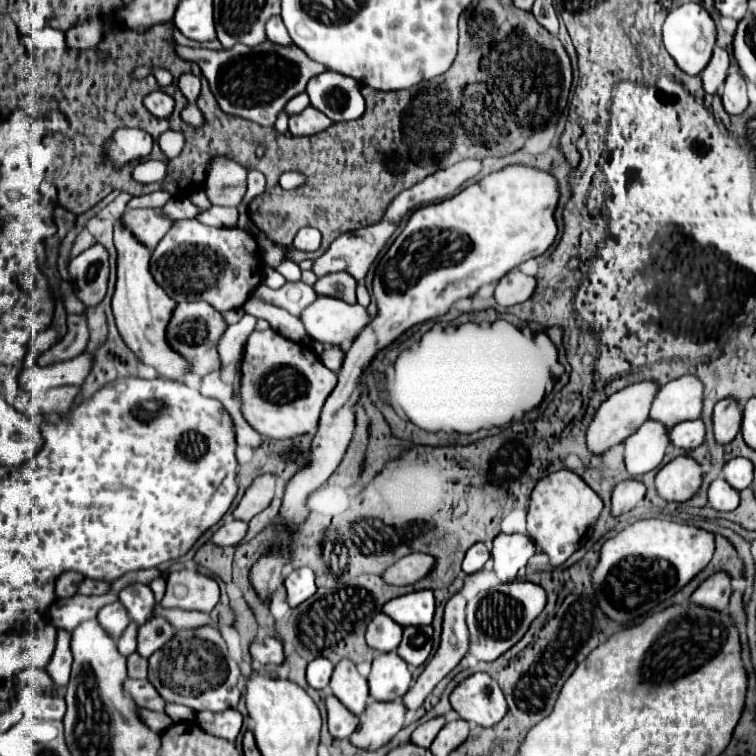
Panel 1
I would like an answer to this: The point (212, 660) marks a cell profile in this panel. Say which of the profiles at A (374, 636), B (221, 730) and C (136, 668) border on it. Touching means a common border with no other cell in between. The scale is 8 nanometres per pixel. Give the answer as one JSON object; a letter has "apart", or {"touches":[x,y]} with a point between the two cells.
{"A":"apart","B":{"touches":[228,708]},"C":{"touches":[147,668]}}

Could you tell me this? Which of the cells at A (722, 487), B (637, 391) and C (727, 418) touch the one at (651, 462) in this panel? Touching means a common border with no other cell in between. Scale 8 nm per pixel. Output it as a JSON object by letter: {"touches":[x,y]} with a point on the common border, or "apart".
{"A":"apart","B":{"touches":[637,430]},"C":"apart"}

